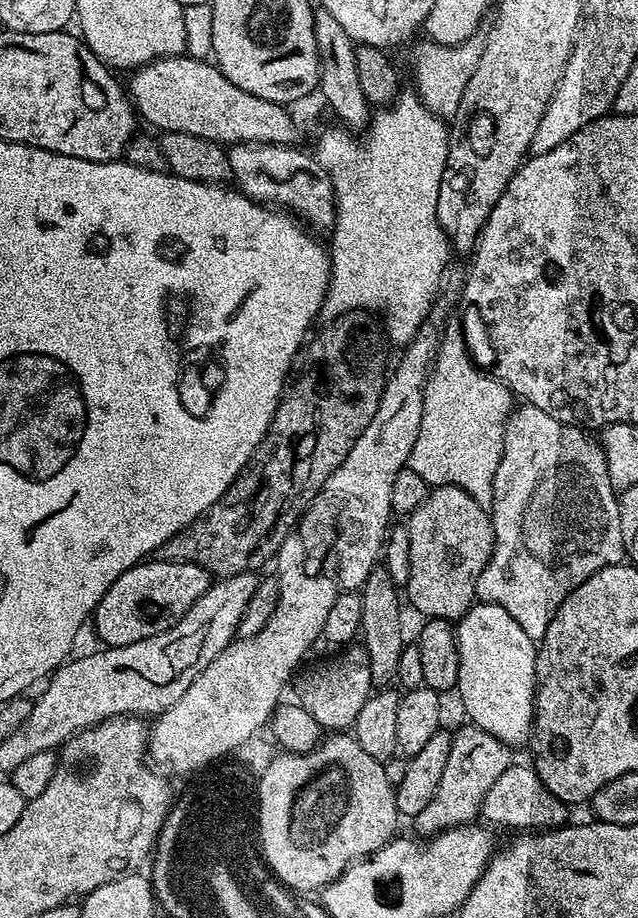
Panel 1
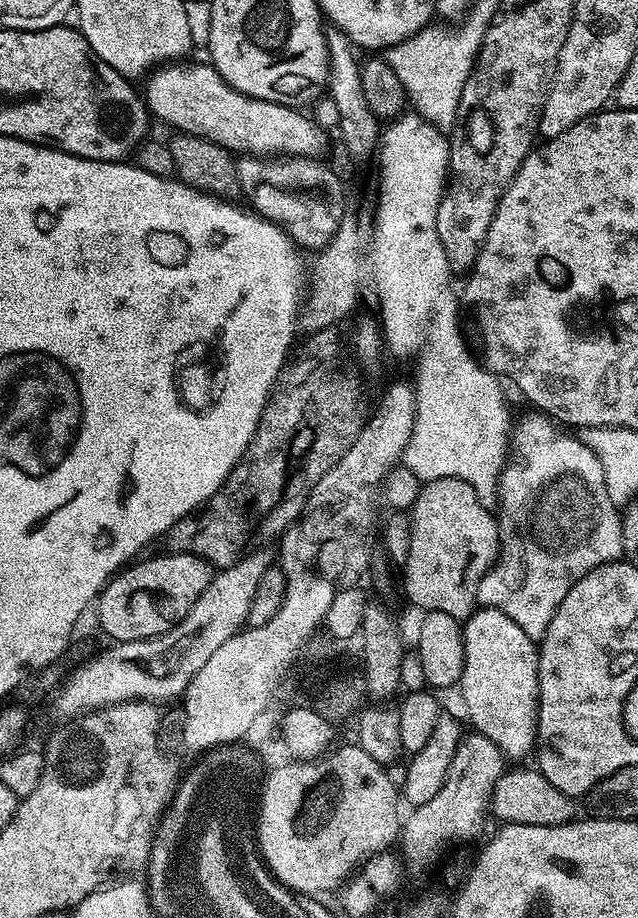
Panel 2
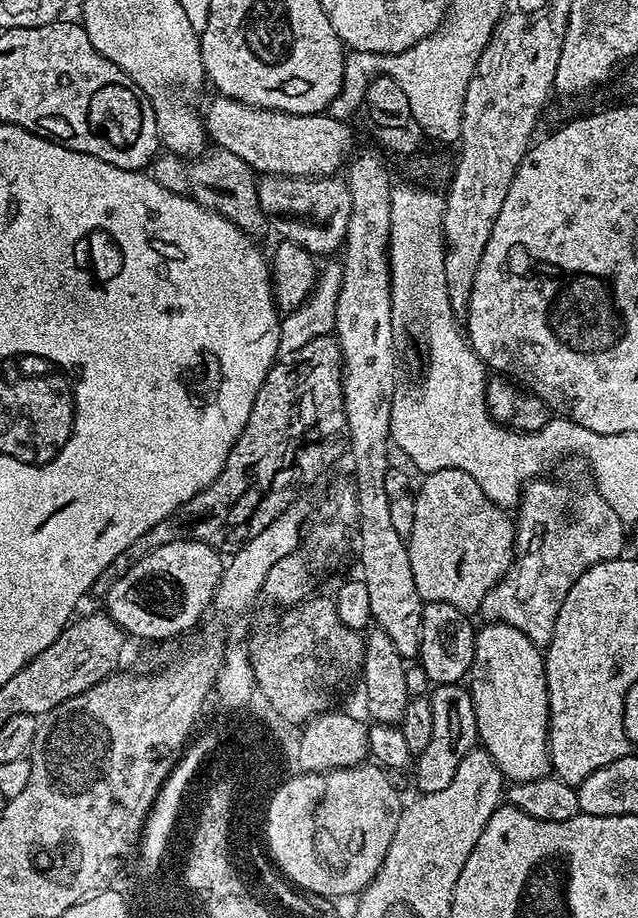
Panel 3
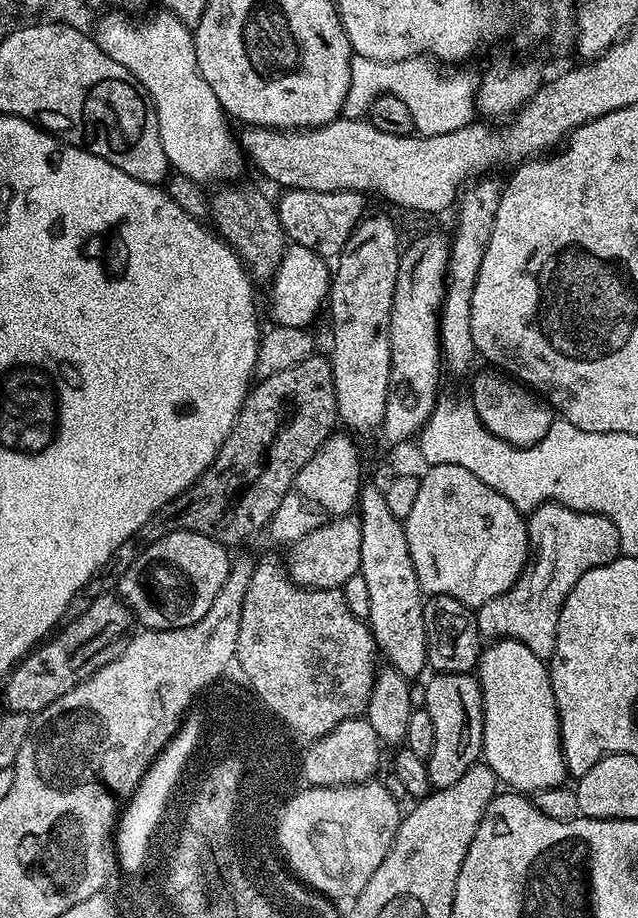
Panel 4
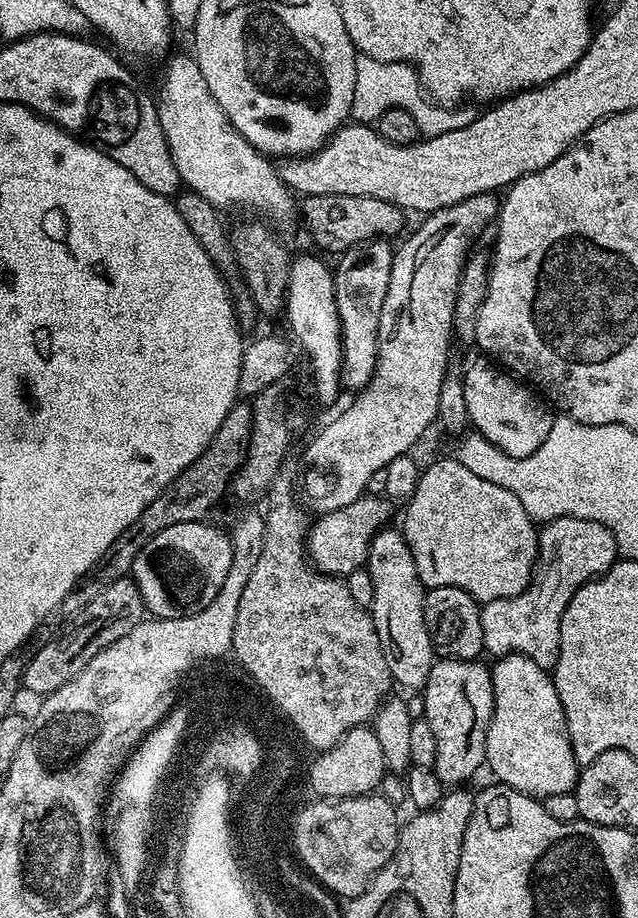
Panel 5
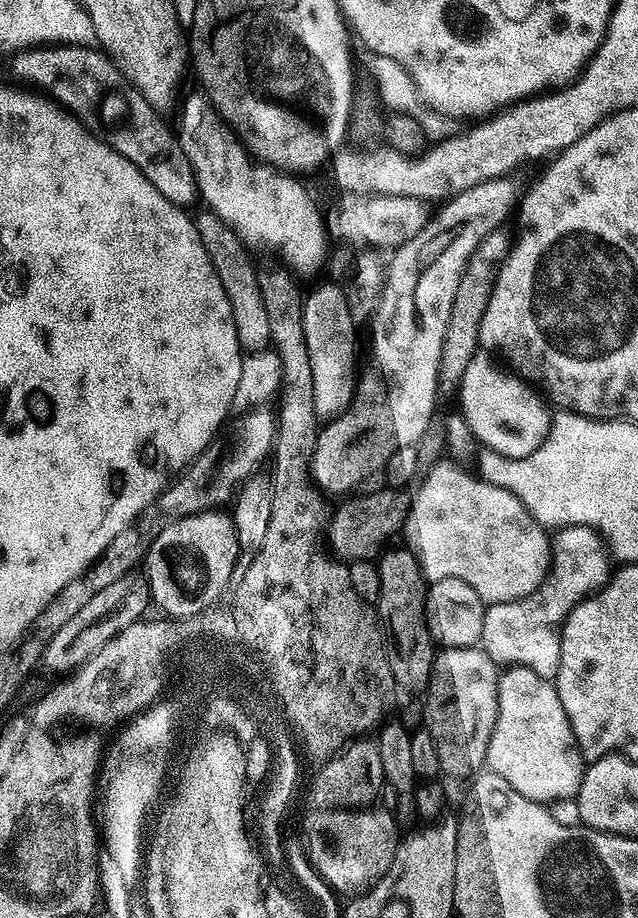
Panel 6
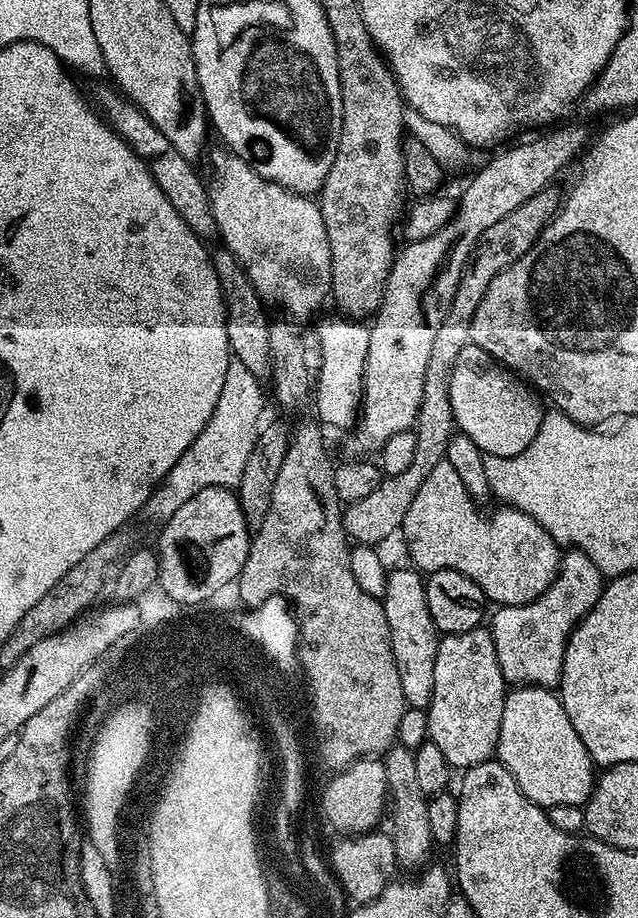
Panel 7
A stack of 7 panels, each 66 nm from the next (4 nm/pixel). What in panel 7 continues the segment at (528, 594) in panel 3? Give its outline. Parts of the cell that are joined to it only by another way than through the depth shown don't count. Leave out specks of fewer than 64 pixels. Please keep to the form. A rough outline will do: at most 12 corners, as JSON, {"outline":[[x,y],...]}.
{"outline":[[568,550],[534,602],[500,606],[490,631],[512,686],[555,689],[568,639],[604,592]]}

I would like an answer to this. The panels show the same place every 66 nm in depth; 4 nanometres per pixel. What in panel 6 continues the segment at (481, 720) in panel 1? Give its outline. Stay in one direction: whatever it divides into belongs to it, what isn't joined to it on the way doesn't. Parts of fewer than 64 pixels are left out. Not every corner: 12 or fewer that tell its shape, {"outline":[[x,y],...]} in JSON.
{"outline":[[505,667],[487,771],[547,806],[586,761],[555,683]]}

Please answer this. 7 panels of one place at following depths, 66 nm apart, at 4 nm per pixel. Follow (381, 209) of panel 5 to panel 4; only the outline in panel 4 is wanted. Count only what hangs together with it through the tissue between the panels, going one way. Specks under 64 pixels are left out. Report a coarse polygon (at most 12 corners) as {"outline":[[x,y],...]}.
{"outline":[[287,189],[285,235],[339,257],[363,219],[365,195]]}

